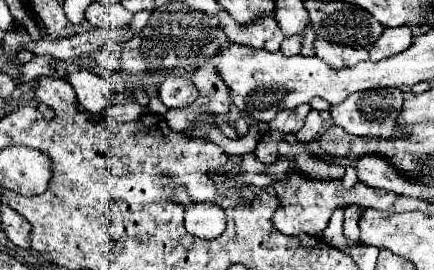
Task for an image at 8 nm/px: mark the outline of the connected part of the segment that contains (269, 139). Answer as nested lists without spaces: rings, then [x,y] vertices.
[[[277,131],[265,133],[265,135],[261,137],[261,141],[259,141],[259,149],[255,151],[257,159],[261,159],[263,163],[265,163],[265,161],[277,161],[277,159],[279,159],[277,141],[281,141],[281,139],[285,139],[285,135],[281,135],[281,133],[277,133]]]

